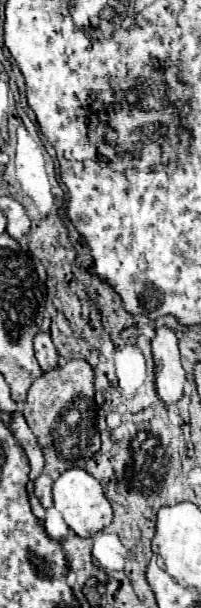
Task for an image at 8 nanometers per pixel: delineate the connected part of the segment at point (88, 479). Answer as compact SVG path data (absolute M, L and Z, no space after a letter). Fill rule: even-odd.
M69 468L57 478L57 482L53 484L53 500L55 500L55 508L63 516L65 524L81 538L89 538L89 536L101 532L113 520L113 510L103 496L101 484L91 474L87 474L83 468Z

